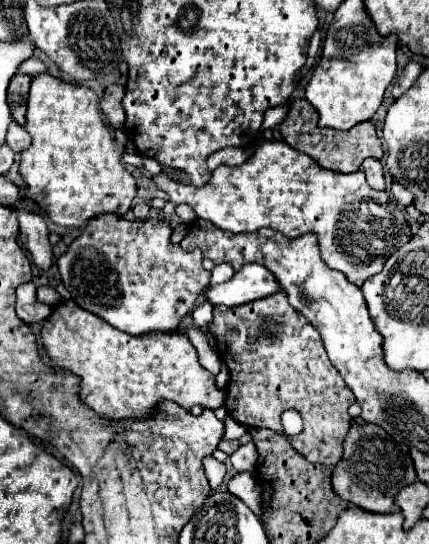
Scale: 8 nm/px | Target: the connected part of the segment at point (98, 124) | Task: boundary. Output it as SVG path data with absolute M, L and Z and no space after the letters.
M47 73L33 77L27 101L25 131L33 141L29 149L21 151L19 175L25 181L27 197L39 207L39 211L47 213L53 223L61 227L83 227L89 219L103 213L125 215L131 209L131 203L137 195L137 183L121 163L128 139L122 131L115 137L109 135L103 115L99 113L99 97L91 89L65 83Z

